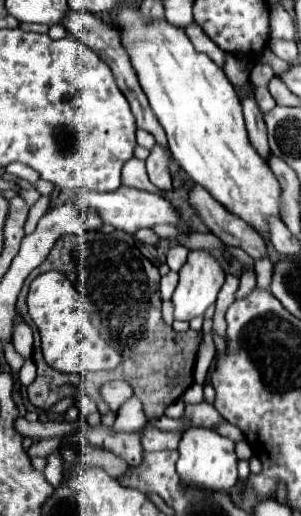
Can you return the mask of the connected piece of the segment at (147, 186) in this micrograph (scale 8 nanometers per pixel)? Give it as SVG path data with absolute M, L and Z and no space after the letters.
M133 157L131 161L127 161L123 165L123 171L121 171L121 181L123 185L129 185L129 187L137 187L137 189L145 189L145 191L151 191L155 195L165 195L163 191L159 191L147 177L145 173L145 161L139 161L137 157Z

